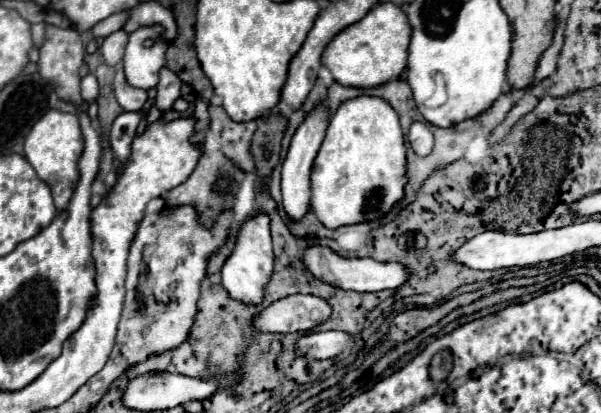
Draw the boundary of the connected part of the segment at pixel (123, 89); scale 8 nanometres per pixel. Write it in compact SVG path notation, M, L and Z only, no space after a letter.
M118 67L116 77L114 77L114 95L124 111L140 111L148 99L144 89L136 89L136 87L126 83L122 67Z

